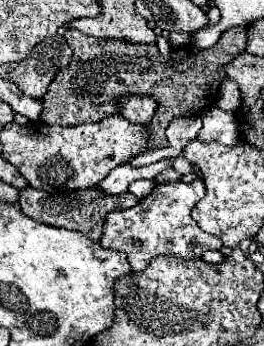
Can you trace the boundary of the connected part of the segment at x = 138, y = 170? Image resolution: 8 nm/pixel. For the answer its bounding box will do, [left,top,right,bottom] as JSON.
[97,159,173,195]

